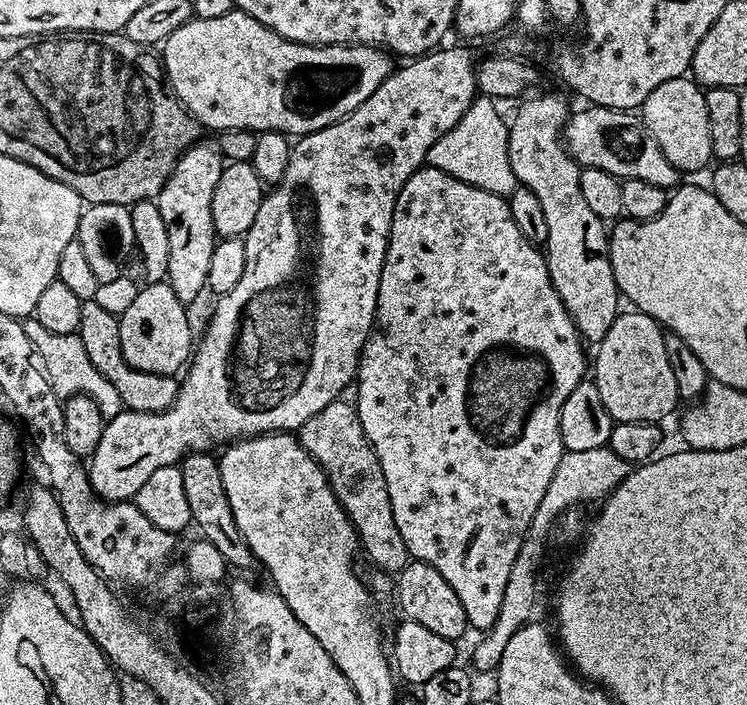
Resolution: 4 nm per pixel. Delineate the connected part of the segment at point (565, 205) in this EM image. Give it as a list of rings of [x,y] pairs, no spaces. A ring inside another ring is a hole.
[[[552,92],[535,96],[525,99],[516,117],[511,117],[508,130],[510,170],[514,170],[517,185],[532,190],[542,206],[549,235],[546,259],[554,290],[558,290],[558,298],[562,298],[562,306],[566,306],[581,337],[589,345],[596,346],[622,308],[620,287],[616,285],[608,257],[610,232],[605,221],[600,220],[582,199],[581,167],[568,153],[562,139],[570,107]]]

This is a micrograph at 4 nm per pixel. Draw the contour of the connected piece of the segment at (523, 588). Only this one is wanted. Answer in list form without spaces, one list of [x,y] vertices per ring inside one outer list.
[[[610,447],[598,450],[564,451],[558,458],[558,466],[554,470],[554,478],[550,478],[550,487],[546,490],[542,502],[538,502],[538,510],[534,510],[534,518],[528,527],[522,546],[516,555],[514,566],[510,570],[510,582],[506,582],[506,594],[502,596],[502,610],[494,626],[483,633],[484,636],[476,644],[472,652],[473,673],[495,673],[502,662],[502,650],[506,650],[510,638],[522,630],[522,626],[533,623],[536,612],[536,571],[544,560],[544,551],[548,548],[547,536],[559,525],[564,513],[579,509],[579,504],[588,504],[591,500],[603,501],[628,476],[630,466]]]

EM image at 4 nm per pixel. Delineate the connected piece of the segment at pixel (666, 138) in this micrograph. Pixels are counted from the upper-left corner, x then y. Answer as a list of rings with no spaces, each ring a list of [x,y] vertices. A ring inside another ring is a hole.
[[[687,75],[654,86],[642,109],[642,122],[658,142],[662,154],[681,174],[700,172],[713,159],[710,146],[710,114],[706,114],[705,89]]]

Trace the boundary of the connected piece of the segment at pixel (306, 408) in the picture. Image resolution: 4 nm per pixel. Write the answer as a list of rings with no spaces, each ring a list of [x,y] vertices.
[[[441,46],[433,51],[415,57],[405,68],[397,67],[392,75],[387,76],[348,116],[342,117],[338,122],[326,126],[317,132],[311,132],[309,136],[301,136],[291,145],[288,154],[288,165],[282,174],[282,178],[265,195],[262,206],[258,206],[258,215],[254,217],[254,226],[244,235],[243,242],[246,246],[246,270],[242,270],[242,278],[234,285],[225,296],[219,297],[215,302],[216,313],[204,332],[204,337],[199,337],[194,348],[194,355],[187,365],[188,377],[179,381],[176,400],[172,407],[164,412],[142,413],[123,410],[116,417],[109,419],[102,430],[102,438],[98,438],[98,446],[87,461],[88,477],[92,483],[92,489],[96,491],[101,500],[109,502],[128,502],[146,483],[146,478],[168,465],[179,465],[184,457],[194,452],[212,452],[221,446],[227,446],[237,440],[243,440],[250,436],[267,436],[269,432],[295,433],[306,422],[306,418],[314,418],[318,410],[326,410],[330,402],[341,399],[344,391],[353,387],[356,379],[356,370],[360,367],[360,352],[368,340],[369,334],[376,322],[376,303],[378,302],[378,282],[382,278],[382,266],[388,249],[388,231],[392,225],[392,215],[398,194],[402,186],[406,186],[408,179],[419,168],[425,167],[430,146],[442,138],[470,110],[470,106],[478,99],[476,87],[477,65],[472,64],[472,56],[464,48],[447,48]]]

